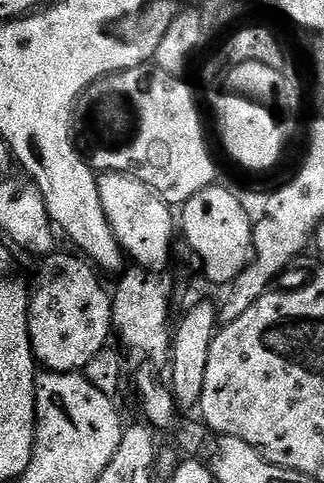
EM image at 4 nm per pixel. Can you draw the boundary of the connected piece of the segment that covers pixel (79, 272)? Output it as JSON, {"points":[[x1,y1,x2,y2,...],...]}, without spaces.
{"points":[[61,252,49,255,38,270,34,286,32,282,30,343,34,357,46,370,61,374,85,371,88,360,107,349,110,334,112,338,111,291,102,287,99,271,89,261,78,258]]}

